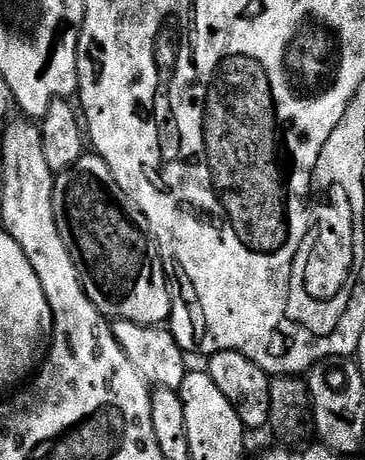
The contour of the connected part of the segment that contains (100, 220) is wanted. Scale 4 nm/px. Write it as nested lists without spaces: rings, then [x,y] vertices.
[[[80,156],[54,179],[53,209],[59,234],[63,234],[63,242],[79,270],[85,293],[106,318],[158,326],[170,319],[171,288],[167,280],[165,284],[166,273],[157,269],[159,260],[147,222],[119,190],[101,156]]]

